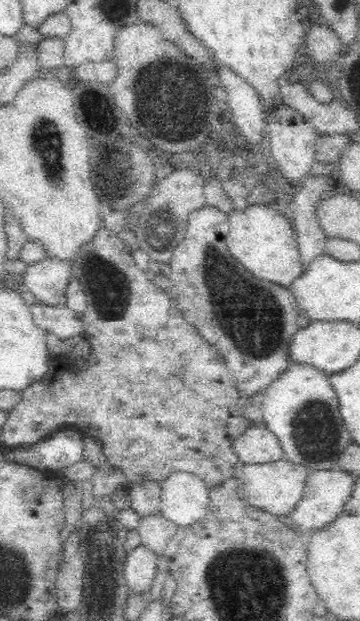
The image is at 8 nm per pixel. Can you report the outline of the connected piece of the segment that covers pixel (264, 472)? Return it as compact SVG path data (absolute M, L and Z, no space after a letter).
M282 458L266 463L245 464L241 471L242 487L247 502L272 514L284 515L301 500L304 479L310 470L308 467L299 465L299 463L292 463Z

